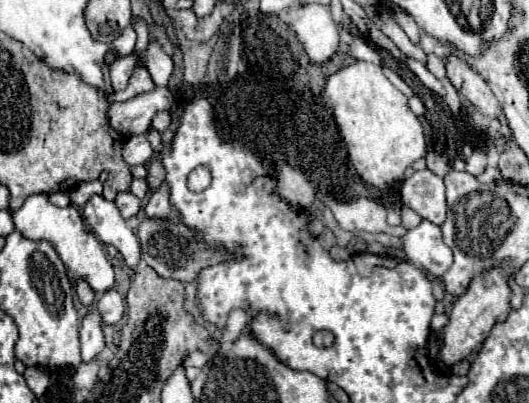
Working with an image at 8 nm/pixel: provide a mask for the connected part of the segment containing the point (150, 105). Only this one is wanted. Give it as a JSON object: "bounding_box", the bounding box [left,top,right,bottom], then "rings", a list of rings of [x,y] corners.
{"bounding_box":[107,88,173,138],"rings":[[[155,88],[153,92],[135,96],[127,102],[113,102],[109,106],[107,118],[115,132],[125,138],[135,134],[145,134],[151,126],[151,118],[157,110],[169,110],[173,106],[173,94],[169,88]]]}

